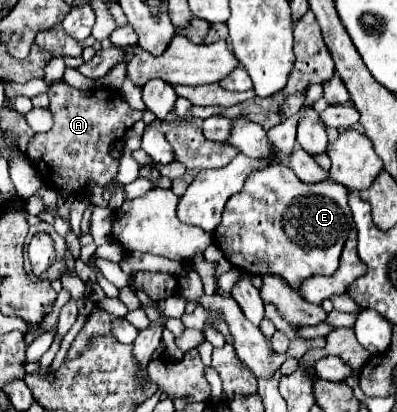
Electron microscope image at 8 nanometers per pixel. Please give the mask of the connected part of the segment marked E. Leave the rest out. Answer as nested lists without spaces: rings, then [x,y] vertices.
[[[283,164],[267,166],[263,170],[255,170],[247,176],[245,186],[239,194],[233,194],[223,212],[223,220],[219,224],[219,232],[215,230],[215,242],[223,250],[225,258],[239,270],[265,276],[275,274],[285,278],[293,288],[297,288],[303,280],[317,274],[333,274],[339,266],[339,256],[347,234],[351,230],[353,218],[351,208],[347,204],[347,188],[337,182],[319,182],[319,184],[305,184],[301,182],[291,168]]]

